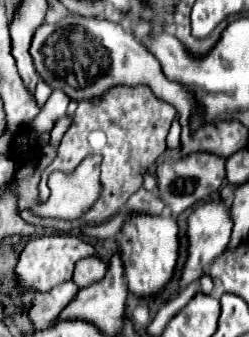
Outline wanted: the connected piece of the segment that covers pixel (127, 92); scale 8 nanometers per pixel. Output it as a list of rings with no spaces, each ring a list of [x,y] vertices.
[[[117,85],[101,95],[101,101],[97,105],[83,101],[79,103],[75,115],[73,115],[73,125],[69,131],[63,135],[57,157],[53,163],[41,173],[39,181],[39,201],[49,199],[49,187],[47,179],[49,173],[53,171],[63,171],[63,173],[73,173],[77,165],[93,153],[99,153],[103,157],[101,161],[101,197],[97,199],[97,205],[89,209],[89,213],[83,213],[77,217],[77,221],[61,221],[61,219],[51,219],[51,217],[37,217],[31,209],[21,211],[21,219],[31,225],[47,227],[47,229],[57,229],[57,231],[69,231],[69,229],[81,229],[83,225],[99,225],[111,215],[119,213],[121,207],[127,203],[129,195],[135,193],[141,183],[143,183],[143,173],[157,161],[157,157],[167,149],[165,147],[165,137],[171,127],[171,121],[175,117],[175,109],[157,99],[149,87],[139,85],[139,87],[127,87],[127,85]]]

